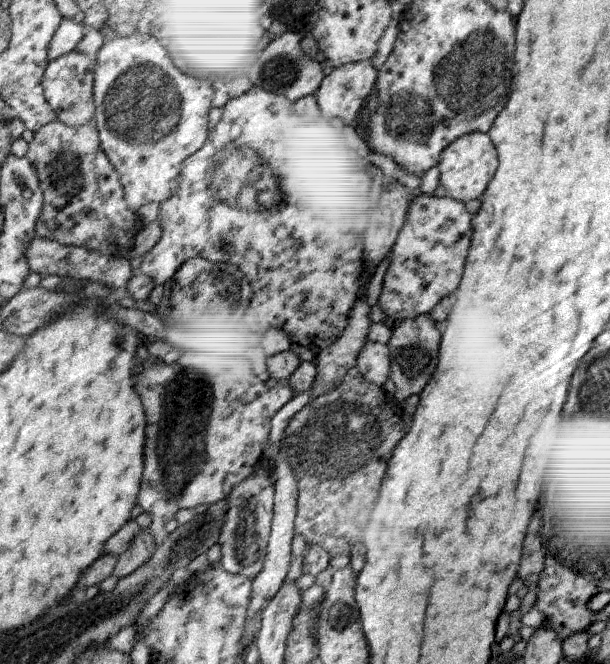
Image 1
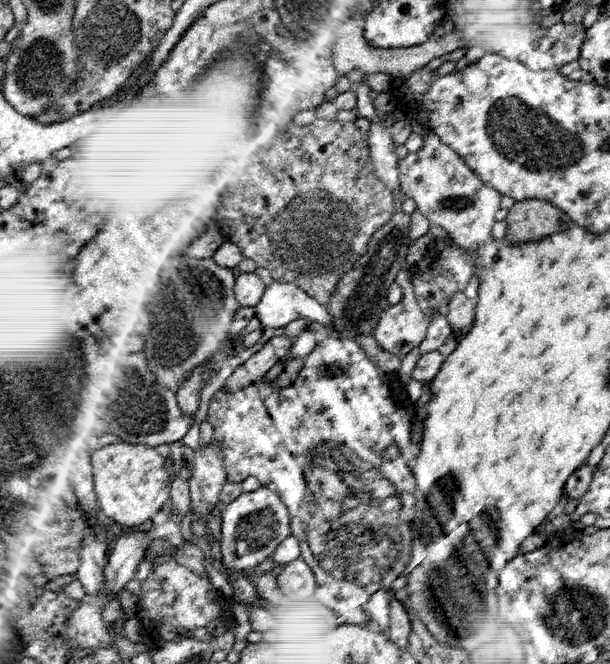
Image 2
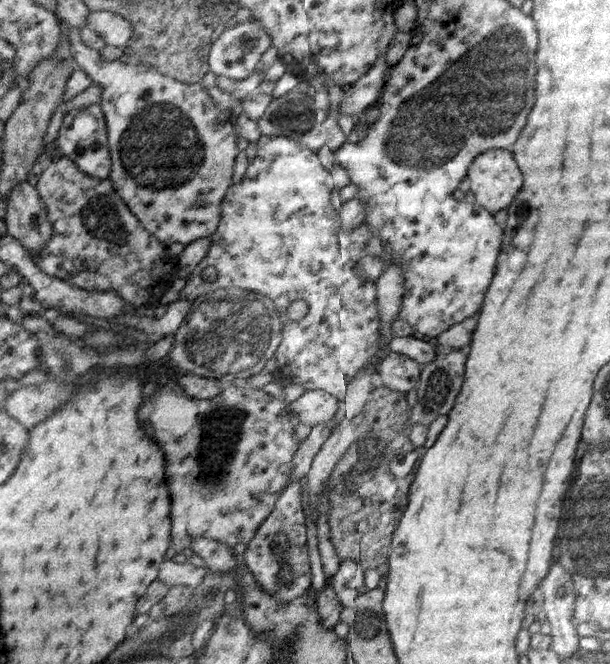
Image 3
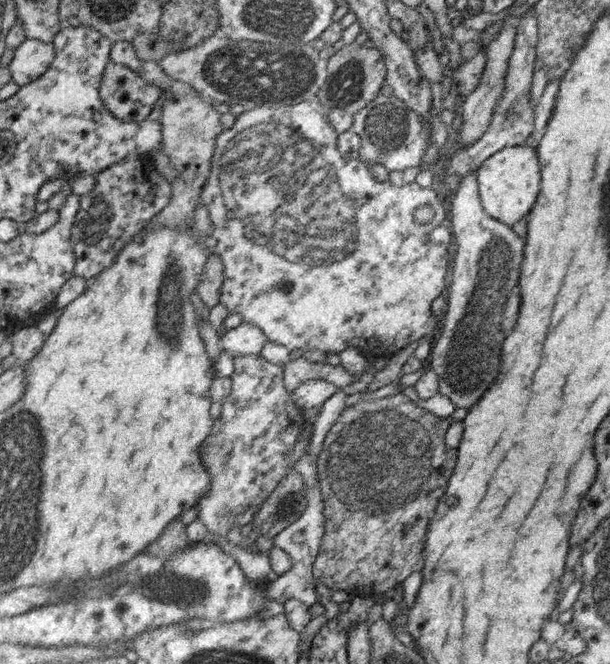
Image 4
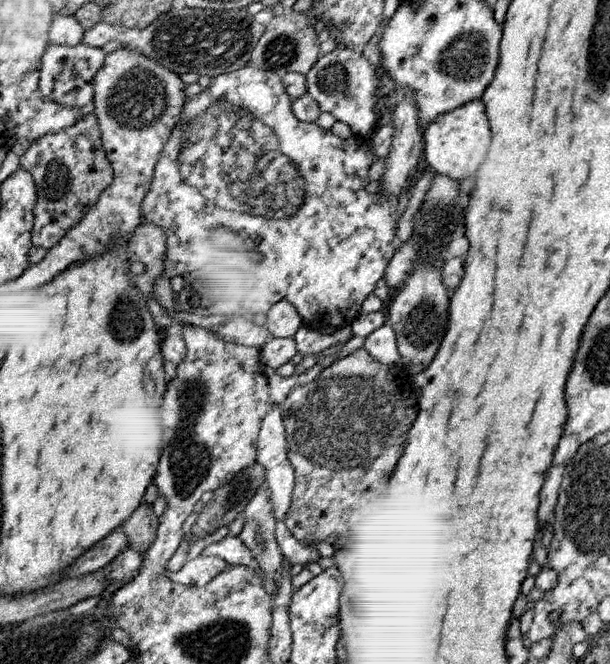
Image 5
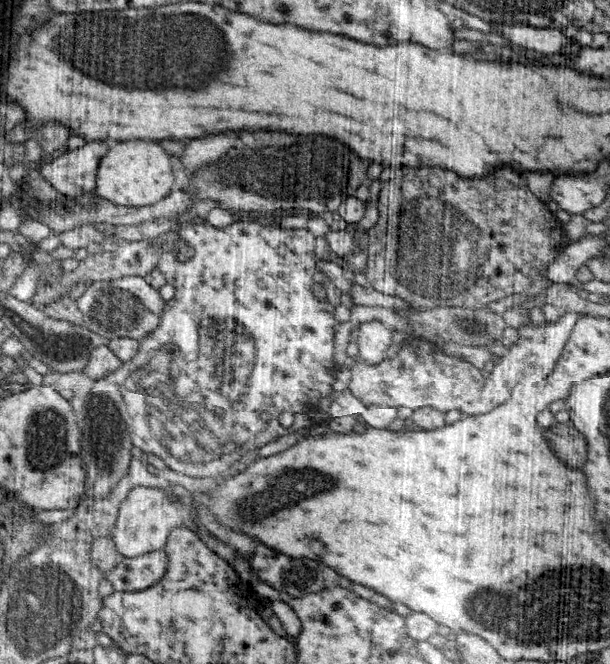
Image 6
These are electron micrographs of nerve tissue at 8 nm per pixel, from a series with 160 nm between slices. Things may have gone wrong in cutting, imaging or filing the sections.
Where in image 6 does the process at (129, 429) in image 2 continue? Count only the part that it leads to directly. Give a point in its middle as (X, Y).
(199, 151)

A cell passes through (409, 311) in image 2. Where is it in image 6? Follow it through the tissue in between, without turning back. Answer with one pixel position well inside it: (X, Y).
(374, 336)

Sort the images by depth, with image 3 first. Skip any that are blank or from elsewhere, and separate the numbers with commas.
3, 1, 5, 4, 6, 2

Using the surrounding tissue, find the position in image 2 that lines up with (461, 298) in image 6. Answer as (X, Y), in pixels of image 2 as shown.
(372, 222)

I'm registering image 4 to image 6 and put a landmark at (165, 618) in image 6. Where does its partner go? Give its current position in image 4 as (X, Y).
(74, 98)

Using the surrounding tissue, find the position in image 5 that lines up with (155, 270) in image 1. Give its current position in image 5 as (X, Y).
(155, 263)

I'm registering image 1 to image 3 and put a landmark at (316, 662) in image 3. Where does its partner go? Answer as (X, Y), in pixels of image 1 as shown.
(284, 625)

